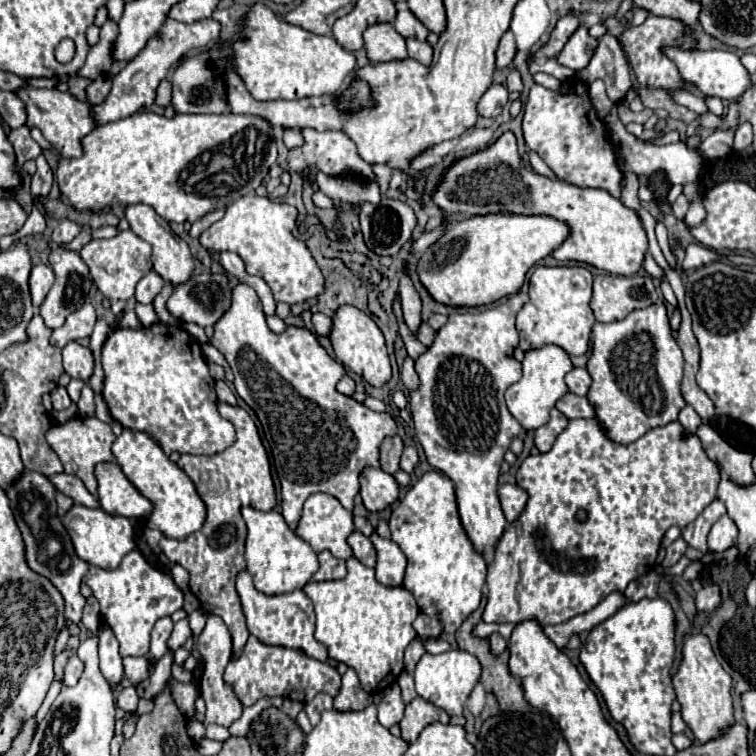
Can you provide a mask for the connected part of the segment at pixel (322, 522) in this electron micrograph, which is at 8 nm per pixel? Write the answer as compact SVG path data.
M317 492L317 494L311 494L307 498L307 502L303 506L303 516L301 516L301 522L299 522L297 530L295 530L295 534L301 536L307 544L311 544L311 548L315 552L329 550L335 558L347 560L347 558L353 556L353 550L347 544L347 536L353 530L355 530L355 526L353 526L353 512L351 510L345 510L335 496Z

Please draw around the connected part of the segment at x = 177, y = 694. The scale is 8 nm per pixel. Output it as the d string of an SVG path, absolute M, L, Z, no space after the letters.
M169 678L171 682L171 692L173 692L173 700L177 702L177 708L185 714L185 716L195 716L195 700L199 696L199 690L195 684L181 684L173 678Z

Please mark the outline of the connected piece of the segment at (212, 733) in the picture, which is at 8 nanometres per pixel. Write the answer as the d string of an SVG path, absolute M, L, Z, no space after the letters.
M209 724L209 726L207 726L207 738L225 742L225 740L229 738L229 730L223 728L223 726L219 726L219 724Z

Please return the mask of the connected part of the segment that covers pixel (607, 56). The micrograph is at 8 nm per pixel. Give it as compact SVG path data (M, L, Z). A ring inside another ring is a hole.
M605 34L599 38L599 46L589 62L589 66L579 74L581 80L591 82L601 78L607 86L607 96L613 102L619 102L627 96L631 90L631 76L629 76L629 64L627 58L617 44L617 38L611 34Z

